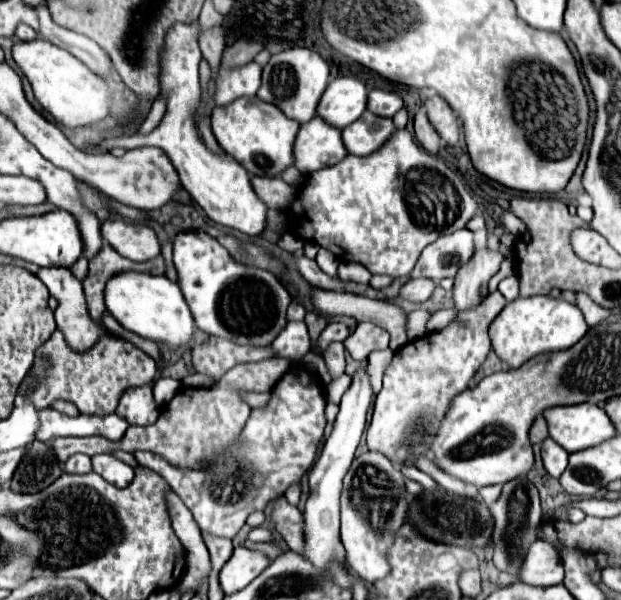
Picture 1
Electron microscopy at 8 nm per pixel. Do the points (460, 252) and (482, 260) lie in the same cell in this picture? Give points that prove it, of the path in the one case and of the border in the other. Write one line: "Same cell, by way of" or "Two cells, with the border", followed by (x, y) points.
Two cells, with the border (453, 279), (455, 279), (455, 277), (457, 276), (457, 271), (464, 264), (469, 263), (470, 258), (472, 258), (475, 251)

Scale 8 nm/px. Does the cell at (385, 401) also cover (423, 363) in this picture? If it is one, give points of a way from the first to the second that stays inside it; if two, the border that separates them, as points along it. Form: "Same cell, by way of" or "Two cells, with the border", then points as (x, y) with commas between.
Same cell, by way of (413, 387)

